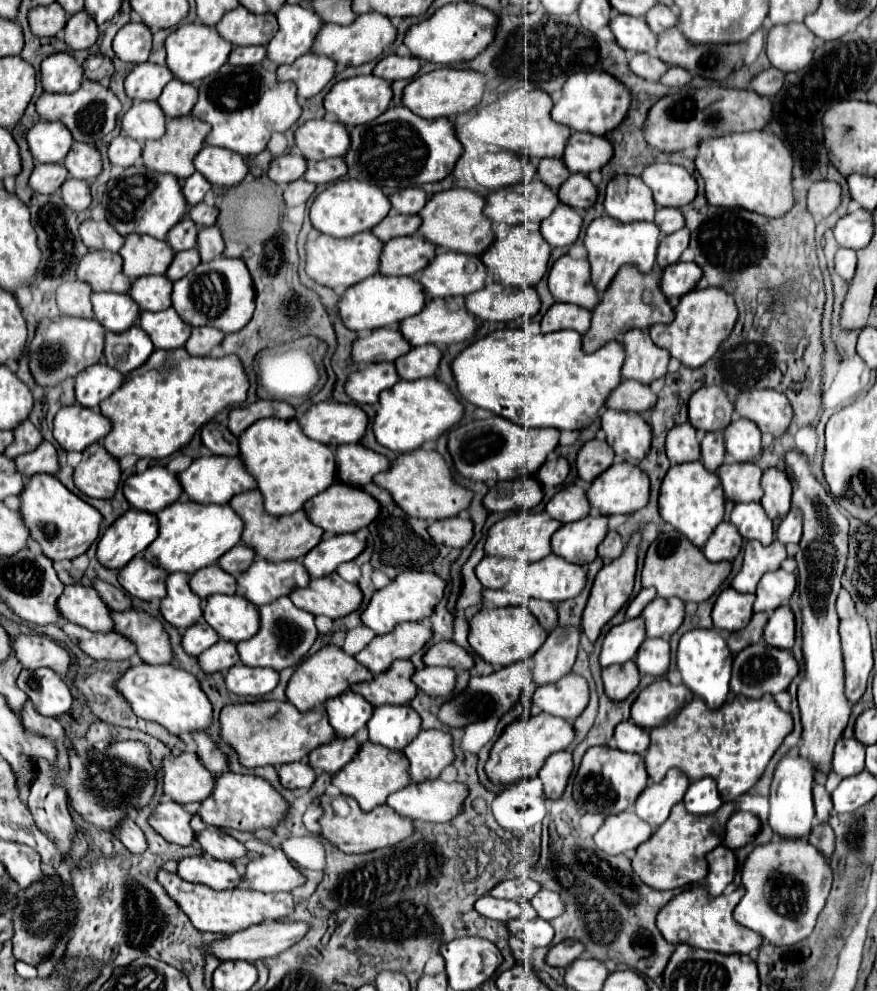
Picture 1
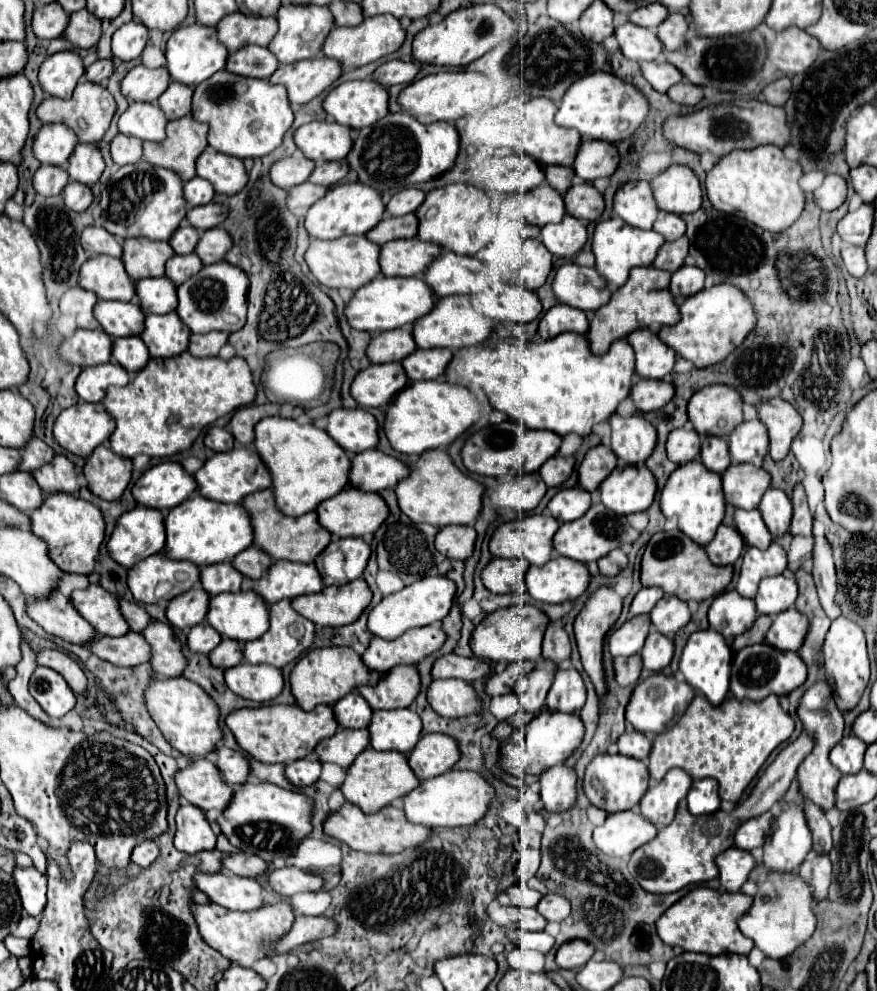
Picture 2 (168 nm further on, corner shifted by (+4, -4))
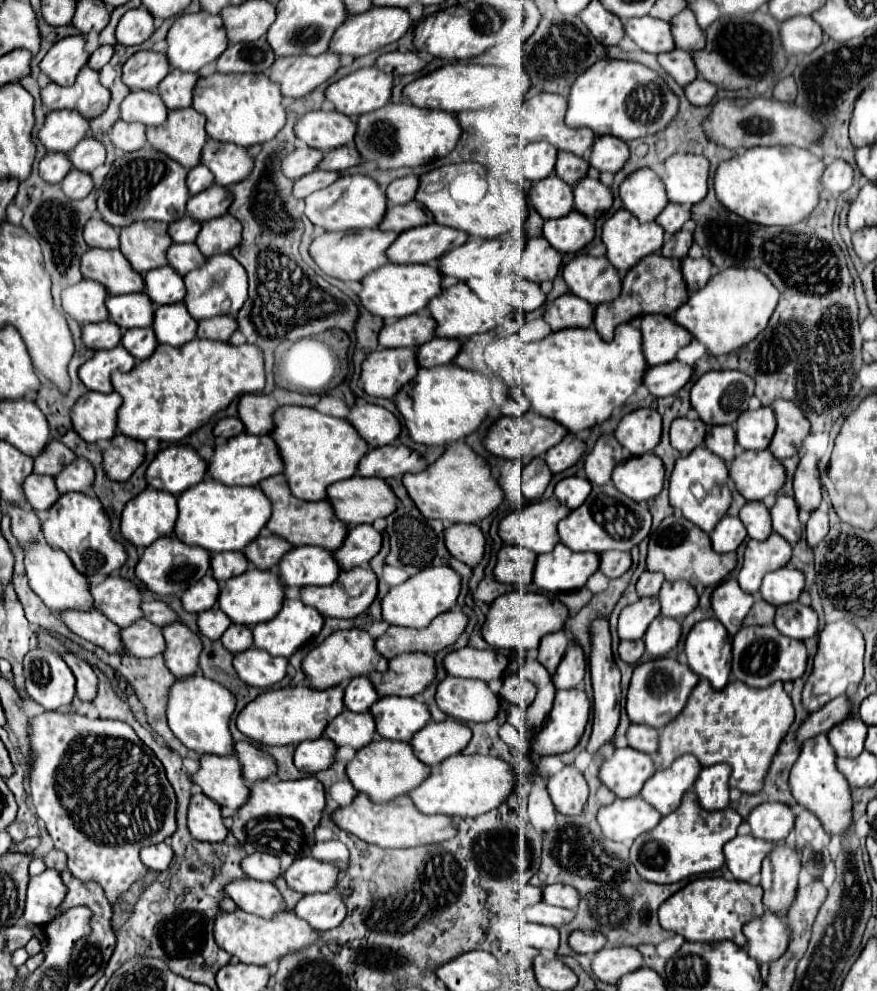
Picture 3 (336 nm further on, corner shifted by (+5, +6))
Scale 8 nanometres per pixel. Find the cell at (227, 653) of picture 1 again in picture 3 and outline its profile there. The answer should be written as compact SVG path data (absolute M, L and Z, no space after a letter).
M231 624L227 628L227 632L221 636L223 646L231 652L231 654L239 654L247 648L253 646L253 636L251 636L251 628L249 626L239 626L239 624Z

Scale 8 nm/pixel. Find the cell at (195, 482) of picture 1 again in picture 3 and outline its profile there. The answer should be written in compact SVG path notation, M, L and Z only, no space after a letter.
M243 432L235 438L229 438L223 446L215 448L215 454L209 460L207 472L211 478L215 478L225 486L257 486L261 480L281 474L283 462L271 436L253 436Z

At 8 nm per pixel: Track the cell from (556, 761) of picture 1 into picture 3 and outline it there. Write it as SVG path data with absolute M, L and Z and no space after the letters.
M573 764L553 774L547 780L547 790L555 810L565 816L579 814L587 802L587 782Z

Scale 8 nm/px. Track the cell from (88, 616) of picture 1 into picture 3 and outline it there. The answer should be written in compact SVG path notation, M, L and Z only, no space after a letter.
M107 576L101 584L91 586L91 596L97 610L119 628L127 628L133 620L141 618L141 594L133 582L121 576Z

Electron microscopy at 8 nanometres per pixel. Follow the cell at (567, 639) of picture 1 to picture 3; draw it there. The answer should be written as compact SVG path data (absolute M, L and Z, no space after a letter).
M511 674L503 680L503 688L499 696L521 708L529 708L535 700L535 684L531 684L527 678L519 674Z

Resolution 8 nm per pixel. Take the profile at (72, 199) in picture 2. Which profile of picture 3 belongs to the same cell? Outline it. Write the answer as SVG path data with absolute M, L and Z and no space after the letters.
M71 170L65 180L61 182L63 192L71 198L71 200L81 200L85 198L91 190L93 190L93 180L89 174L79 172L79 170Z

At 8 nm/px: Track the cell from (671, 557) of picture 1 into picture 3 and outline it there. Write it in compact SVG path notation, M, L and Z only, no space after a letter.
M673 514L673 516L665 518L659 524L659 528L655 532L651 532L651 536L649 536L649 554L647 554L647 570L649 572L643 572L641 578L637 580L637 594L639 594L639 598L657 596L663 580L669 580L669 582L687 580L691 586L697 586L697 584L717 586L719 582L723 582L727 578L727 574L735 568L735 564L737 564L735 552L717 554L711 548L709 536L705 532L701 532L701 528L691 524L683 516Z

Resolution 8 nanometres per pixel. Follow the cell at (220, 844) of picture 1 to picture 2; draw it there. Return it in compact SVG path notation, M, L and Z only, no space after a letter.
M230 854L228 858L222 860L224 868L236 876L242 876L242 878L258 878L262 876L266 870L268 870L268 864L260 858L260 856L254 856L254 854Z

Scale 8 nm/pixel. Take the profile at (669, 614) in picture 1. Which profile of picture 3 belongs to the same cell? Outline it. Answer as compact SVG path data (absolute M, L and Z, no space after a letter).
M679 580L679 582L665 582L661 586L659 602L661 602L661 614L663 616L681 620L697 606L699 598L697 598L693 586Z

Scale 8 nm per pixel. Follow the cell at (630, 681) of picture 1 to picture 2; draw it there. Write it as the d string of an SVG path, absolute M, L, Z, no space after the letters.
M640 654L634 656L616 656L614 658L614 670L616 670L616 682L620 686L632 686L638 682L640 670L642 670L642 658Z

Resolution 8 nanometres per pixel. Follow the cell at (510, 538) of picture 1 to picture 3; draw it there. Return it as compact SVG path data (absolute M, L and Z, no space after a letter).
M547 498L515 510L499 522L499 536L505 544L517 544L535 554L551 552L559 544L557 522L569 514L569 508L557 498Z

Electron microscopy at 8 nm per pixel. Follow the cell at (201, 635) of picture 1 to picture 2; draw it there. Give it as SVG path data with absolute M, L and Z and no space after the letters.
M206 620L196 624L188 632L188 646L190 646L190 650L200 650L200 654L210 654L220 642L222 642L222 636Z

